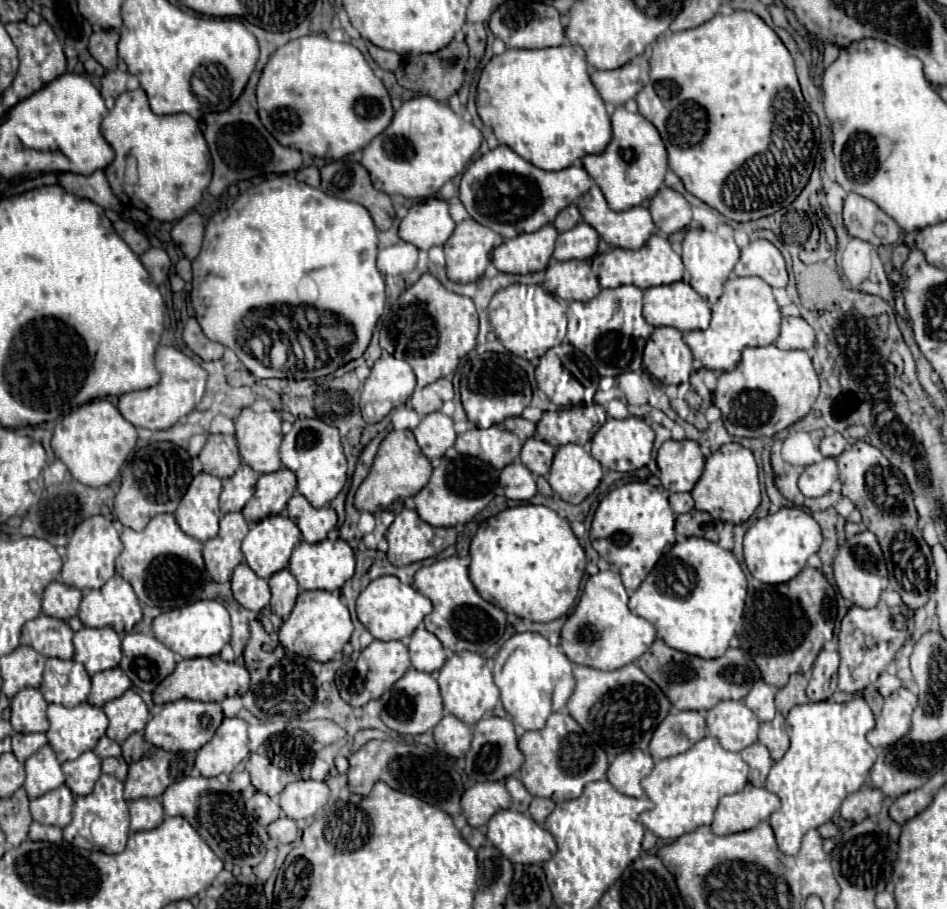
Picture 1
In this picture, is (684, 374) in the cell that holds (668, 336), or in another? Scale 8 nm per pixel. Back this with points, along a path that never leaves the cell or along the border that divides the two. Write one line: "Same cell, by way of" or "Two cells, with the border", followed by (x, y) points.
Same cell, by way of (675, 340), (686, 353)

